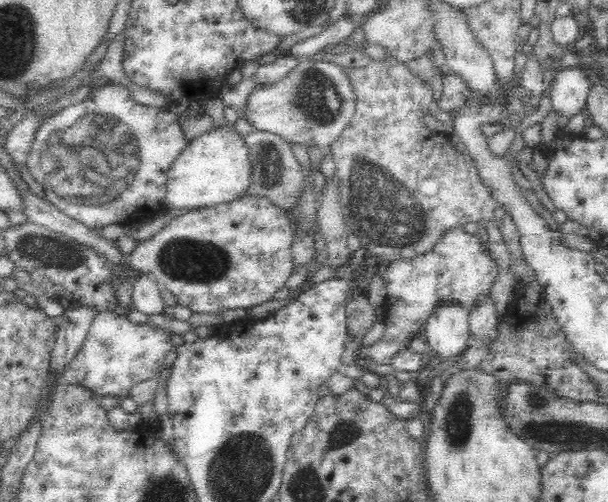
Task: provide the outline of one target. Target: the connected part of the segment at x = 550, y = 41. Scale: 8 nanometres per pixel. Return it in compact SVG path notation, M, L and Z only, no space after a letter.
M547 26L540 32L539 40L534 44L533 52L541 67L541 78L543 78L543 96L551 92L551 86L555 84L557 72L561 70L561 60L568 53L574 52L574 44L561 44L555 41L551 33L551 26Z

